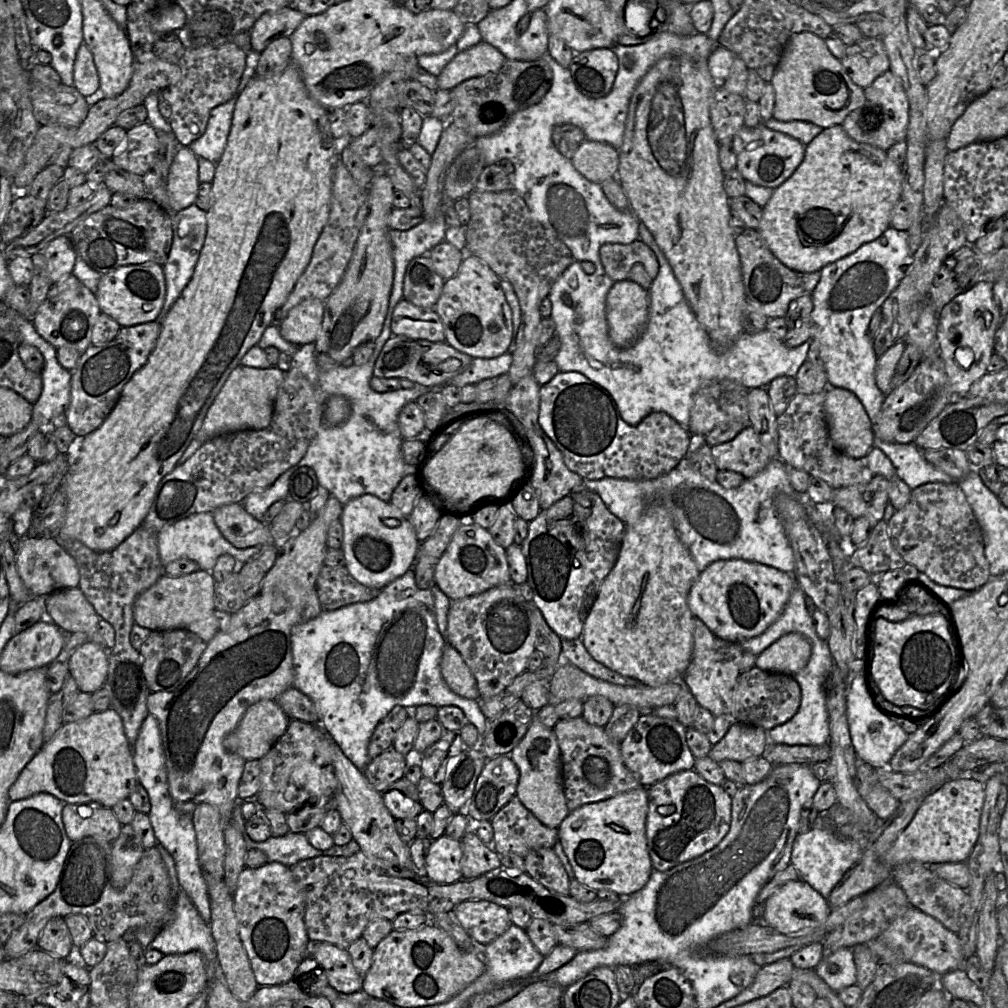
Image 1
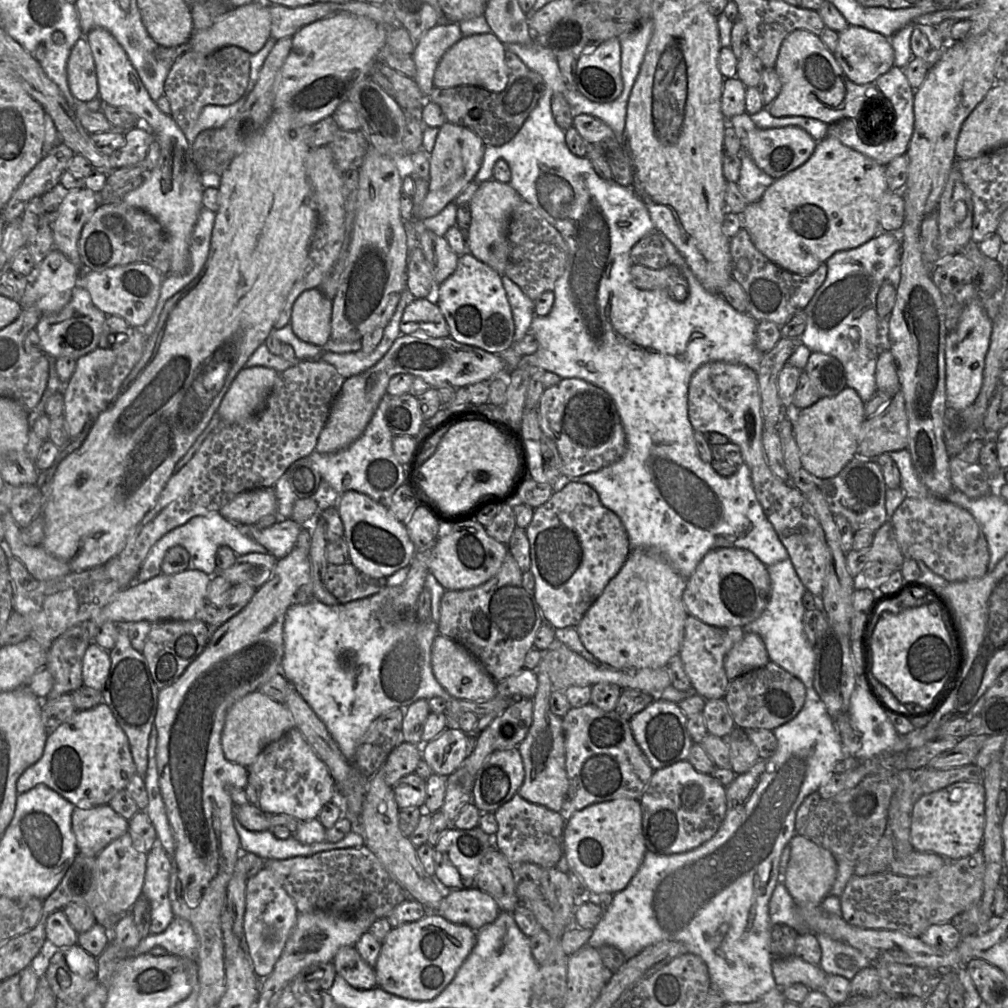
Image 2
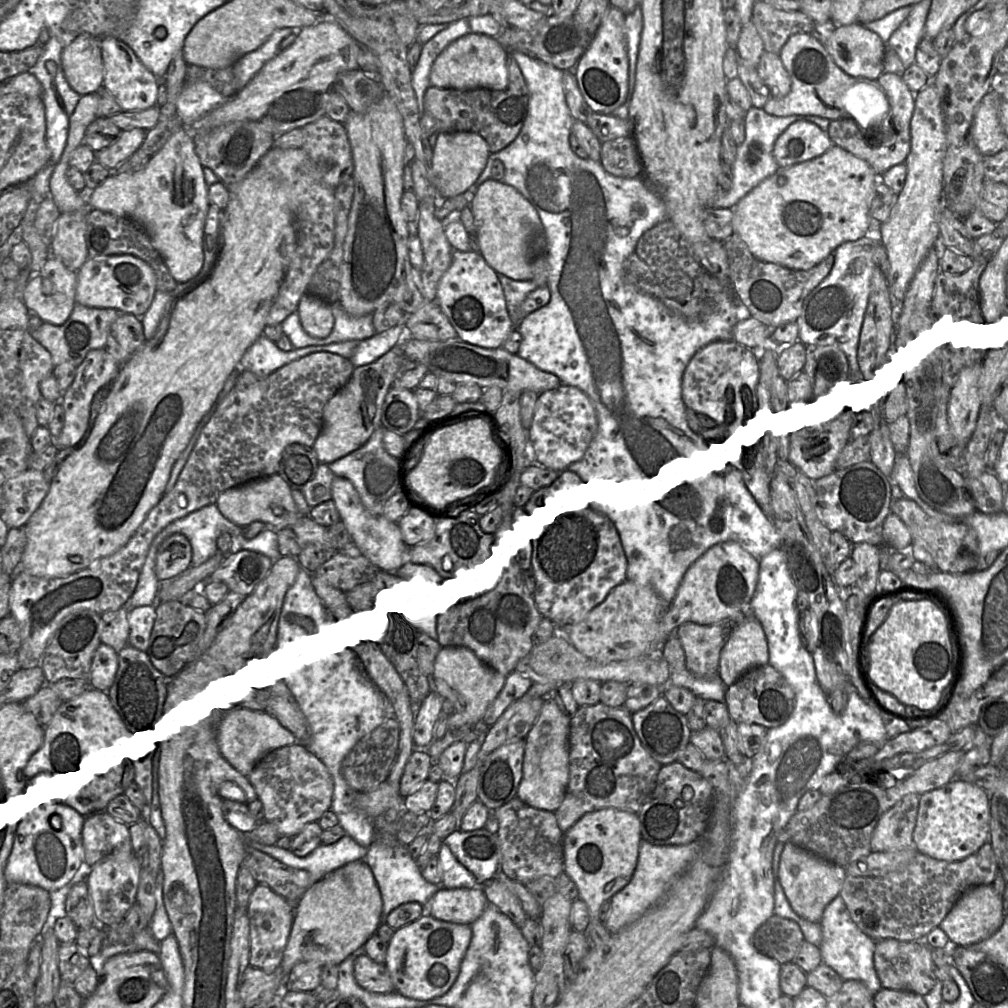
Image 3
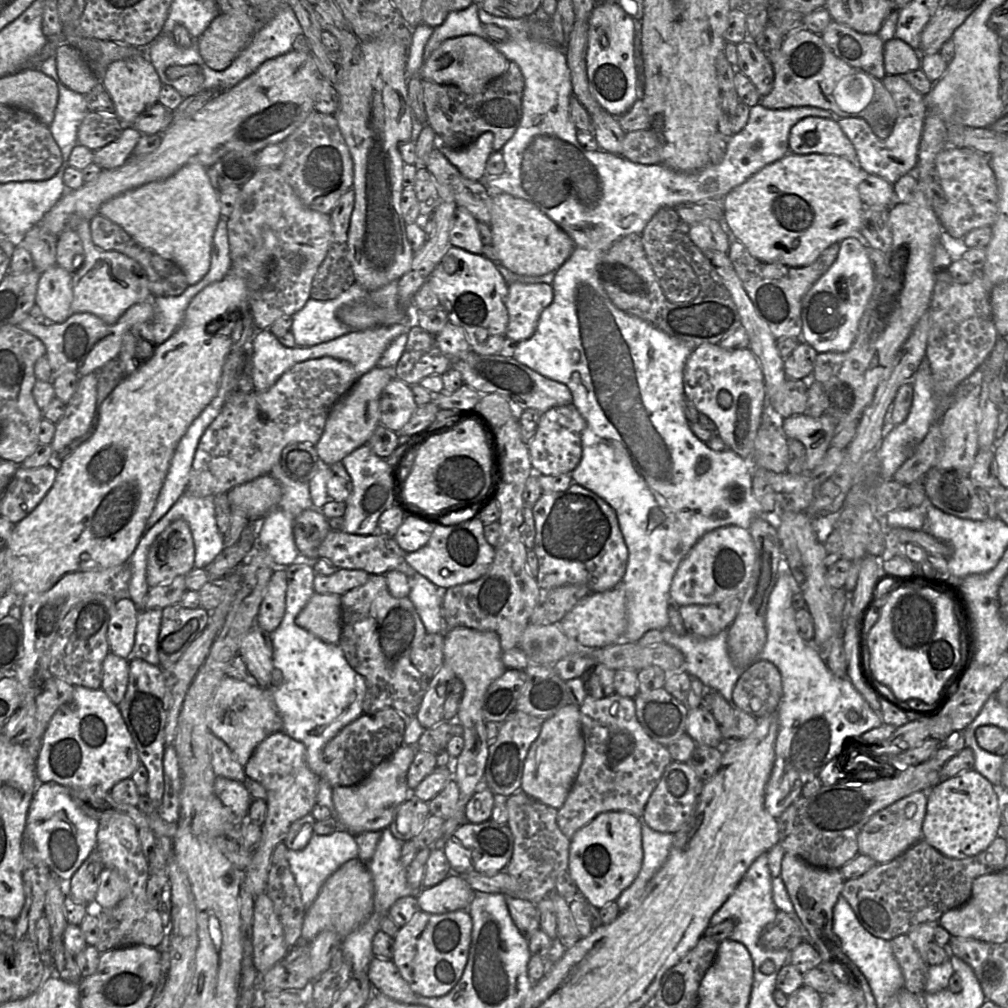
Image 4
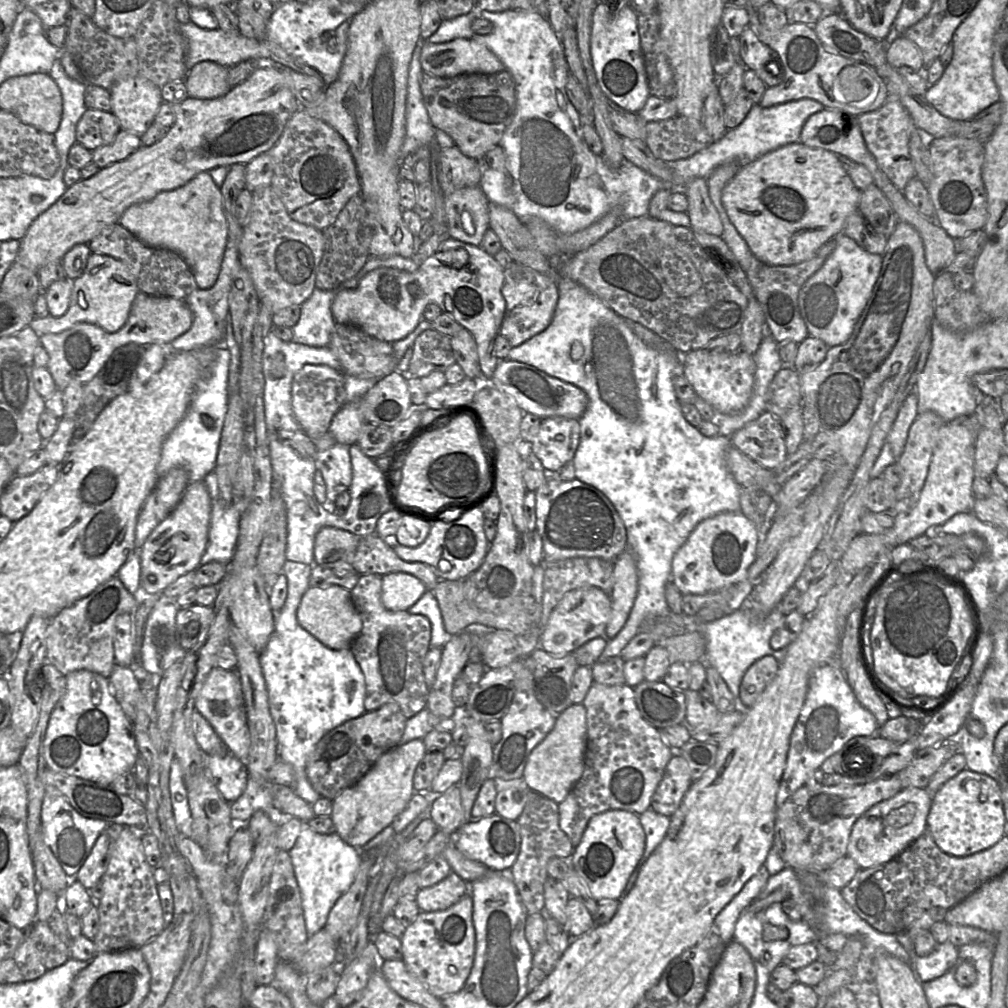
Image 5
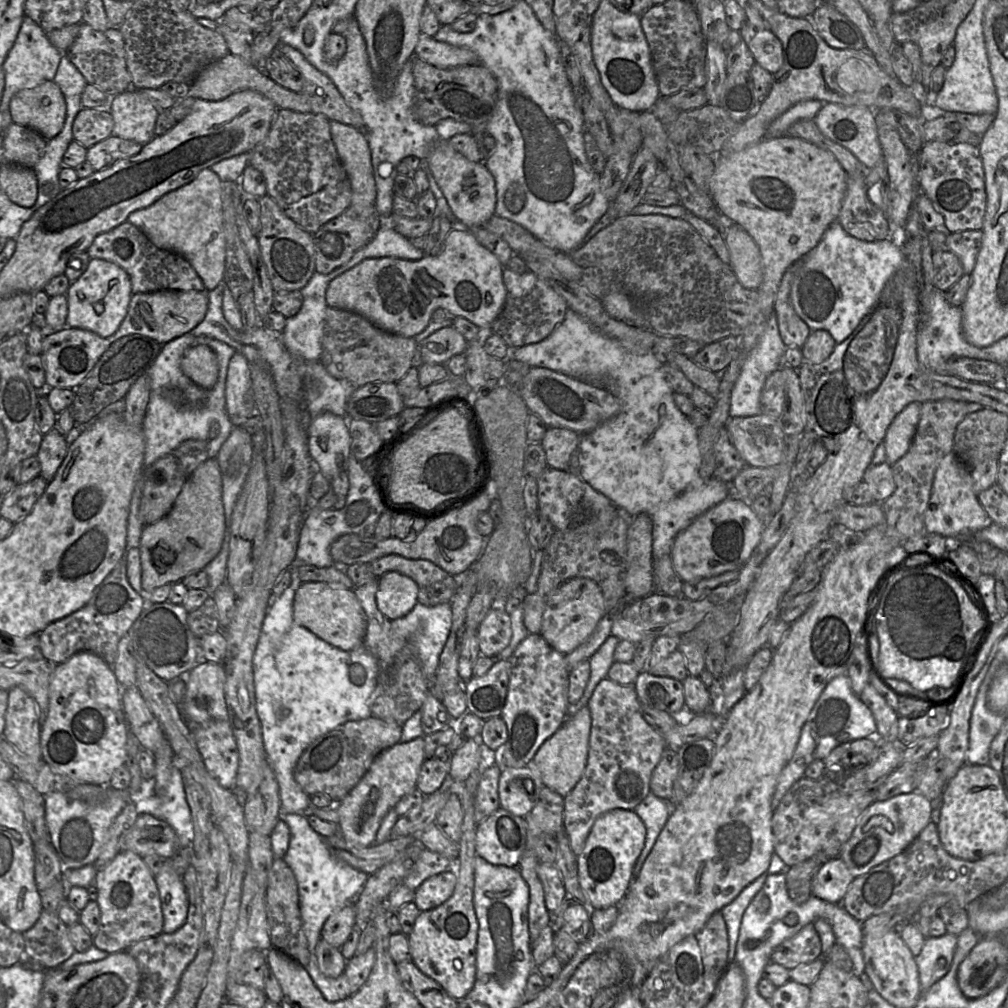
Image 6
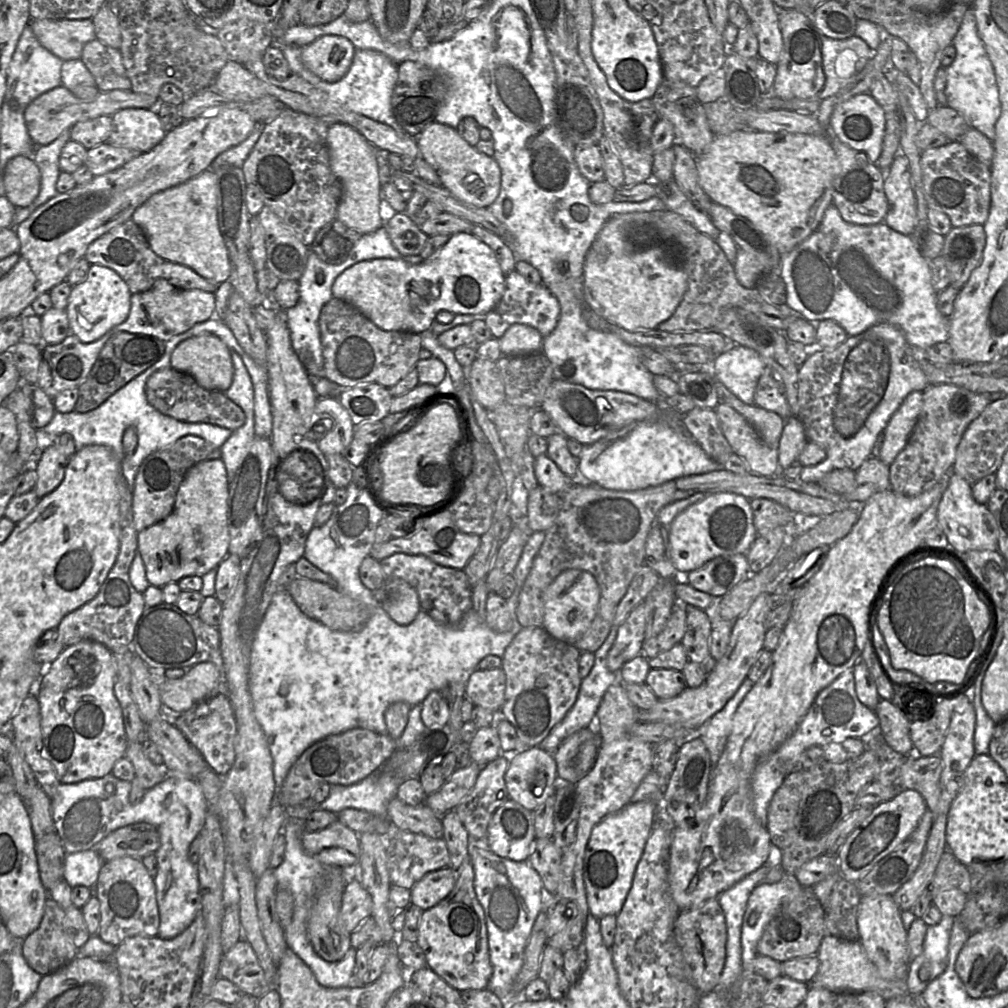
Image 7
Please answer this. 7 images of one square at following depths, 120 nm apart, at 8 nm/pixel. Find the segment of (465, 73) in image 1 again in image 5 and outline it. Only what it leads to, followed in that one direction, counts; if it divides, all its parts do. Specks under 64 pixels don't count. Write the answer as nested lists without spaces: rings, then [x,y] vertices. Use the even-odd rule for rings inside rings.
[[[466,38],[436,44],[426,40],[420,62],[424,72],[436,77],[454,77],[464,73],[493,74],[506,69],[488,47]]]

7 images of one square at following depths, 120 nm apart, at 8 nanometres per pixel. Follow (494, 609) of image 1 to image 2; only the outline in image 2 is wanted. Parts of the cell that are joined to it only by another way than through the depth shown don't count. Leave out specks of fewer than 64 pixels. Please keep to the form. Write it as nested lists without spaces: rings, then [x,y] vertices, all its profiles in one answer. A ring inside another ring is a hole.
[[[508,551],[499,571],[487,582],[472,589],[445,590],[440,601],[438,634],[448,637],[464,646],[499,682],[524,668],[525,656],[534,648],[534,639],[543,619],[540,608],[532,592],[522,582],[522,571]]]

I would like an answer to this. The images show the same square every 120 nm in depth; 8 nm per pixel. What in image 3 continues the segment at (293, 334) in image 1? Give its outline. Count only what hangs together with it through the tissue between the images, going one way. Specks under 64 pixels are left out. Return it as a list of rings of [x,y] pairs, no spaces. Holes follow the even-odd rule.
[[[305,293],[299,301],[297,312],[305,332],[314,338],[326,338],[333,330],[335,319],[332,304]]]

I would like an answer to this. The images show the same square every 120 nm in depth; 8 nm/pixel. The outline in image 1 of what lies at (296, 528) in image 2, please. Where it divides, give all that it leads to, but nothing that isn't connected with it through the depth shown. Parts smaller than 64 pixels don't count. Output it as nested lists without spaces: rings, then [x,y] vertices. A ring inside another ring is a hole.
[[[240,503],[220,506],[211,514],[221,534],[236,548],[275,544],[268,524],[251,516]]]

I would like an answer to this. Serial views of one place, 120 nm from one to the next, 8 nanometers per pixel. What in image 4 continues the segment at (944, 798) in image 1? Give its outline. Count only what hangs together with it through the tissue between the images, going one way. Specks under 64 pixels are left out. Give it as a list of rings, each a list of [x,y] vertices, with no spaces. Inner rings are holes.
[[[974,769],[941,780],[927,792],[922,838],[949,858],[963,859],[986,850],[1001,833],[1000,793]]]

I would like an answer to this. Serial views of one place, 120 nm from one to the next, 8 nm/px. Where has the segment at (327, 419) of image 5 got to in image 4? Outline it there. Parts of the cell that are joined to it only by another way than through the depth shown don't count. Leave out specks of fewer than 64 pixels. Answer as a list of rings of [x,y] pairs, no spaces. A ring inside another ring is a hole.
[[[332,357],[297,363],[265,392],[232,391],[197,446],[184,493],[196,497],[227,493],[237,485],[270,474],[284,448],[295,442],[316,445],[334,404],[359,376],[353,365]]]

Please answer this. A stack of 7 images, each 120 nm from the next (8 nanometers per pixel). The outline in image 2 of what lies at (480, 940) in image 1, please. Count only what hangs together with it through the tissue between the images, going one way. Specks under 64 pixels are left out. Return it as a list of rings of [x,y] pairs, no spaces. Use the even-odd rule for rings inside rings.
[[[477,886],[446,891],[437,914],[446,920],[478,931],[501,912],[496,900]]]

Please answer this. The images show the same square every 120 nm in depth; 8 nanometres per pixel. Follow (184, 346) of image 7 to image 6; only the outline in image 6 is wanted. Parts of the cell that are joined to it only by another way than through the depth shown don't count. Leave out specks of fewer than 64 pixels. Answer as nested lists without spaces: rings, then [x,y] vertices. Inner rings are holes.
[[[196,345],[184,351],[180,368],[195,384],[210,390],[218,379],[218,361],[215,352],[207,345]]]

